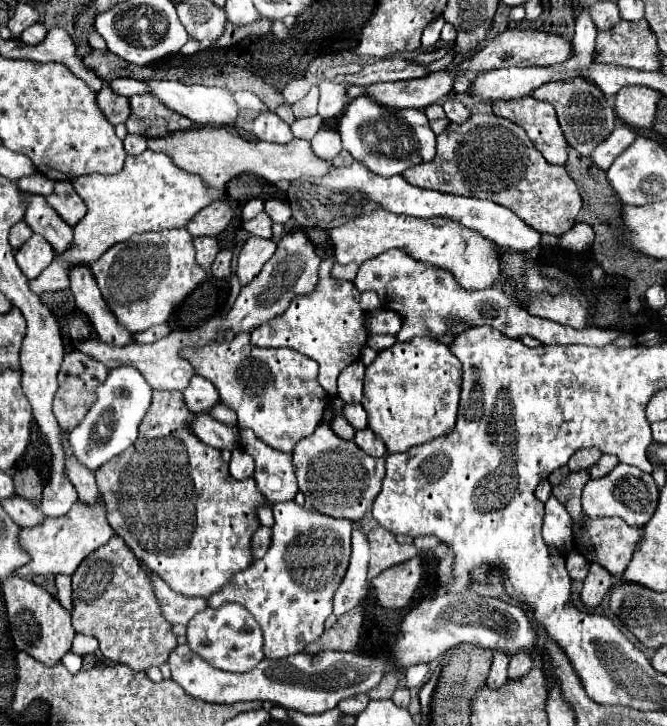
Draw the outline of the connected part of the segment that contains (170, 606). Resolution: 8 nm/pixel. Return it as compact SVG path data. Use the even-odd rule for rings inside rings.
M145 567L145 573L151 579L153 585L153 593L159 599L159 607L163 617L171 623L171 625L187 625L189 619L193 615L197 615L199 611L207 609L207 599L201 597L185 597L179 595L175 591L169 589L169 585L165 585L165 581L161 581L161 577L157 577L153 571L149 571Z

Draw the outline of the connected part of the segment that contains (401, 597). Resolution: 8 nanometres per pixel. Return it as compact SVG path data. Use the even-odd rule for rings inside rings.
M413 557L405 563L393 565L391 569L379 573L371 581L379 605L395 609L405 607L411 601L415 589L419 587L419 581L423 577L423 567L425 561L421 557Z

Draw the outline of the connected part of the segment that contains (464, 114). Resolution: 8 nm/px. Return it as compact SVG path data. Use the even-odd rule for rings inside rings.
M457 99L443 101L443 109L445 109L449 121L453 121L453 123L463 123L471 115L471 111L461 101L457 101Z

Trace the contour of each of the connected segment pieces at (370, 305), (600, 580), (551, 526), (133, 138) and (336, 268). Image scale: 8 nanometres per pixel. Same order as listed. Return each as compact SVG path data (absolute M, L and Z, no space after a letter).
M365 291L365 293L361 293L361 299L359 299L359 305L361 305L361 309L363 311L375 311L375 309L379 309L379 297L377 297L377 293L373 293L373 291Z
M591 565L589 575L585 579L581 599L587 607L597 607L605 593L609 593L609 587L613 583L613 577L607 573L607 569L601 569L601 565Z
M549 497L545 503L545 519L543 519L543 539L559 549L569 547L567 543L571 541L571 515L567 513L565 505L557 501L557 497Z
M127 135L123 143L125 143L125 151L129 155L139 155L147 149L147 139L141 135Z
M335 263L331 269L331 275L333 275L333 279L339 279L339 281L355 281L357 271L359 271L359 267L353 263L349 263L349 265Z

